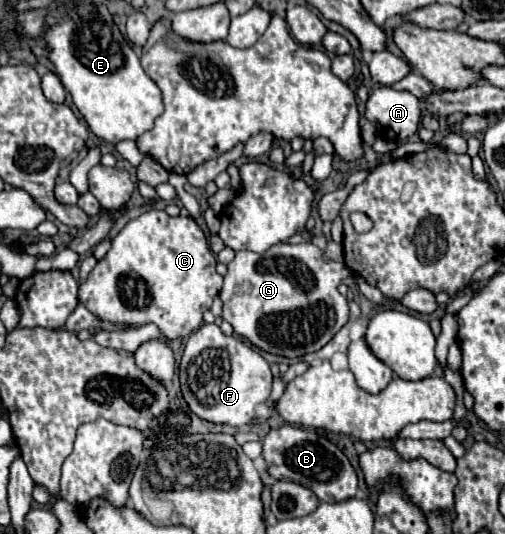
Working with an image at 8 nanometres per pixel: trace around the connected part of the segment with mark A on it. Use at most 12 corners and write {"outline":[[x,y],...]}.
{"outline":[[380,86],[364,116],[378,138],[416,134],[422,108],[412,92]]}

